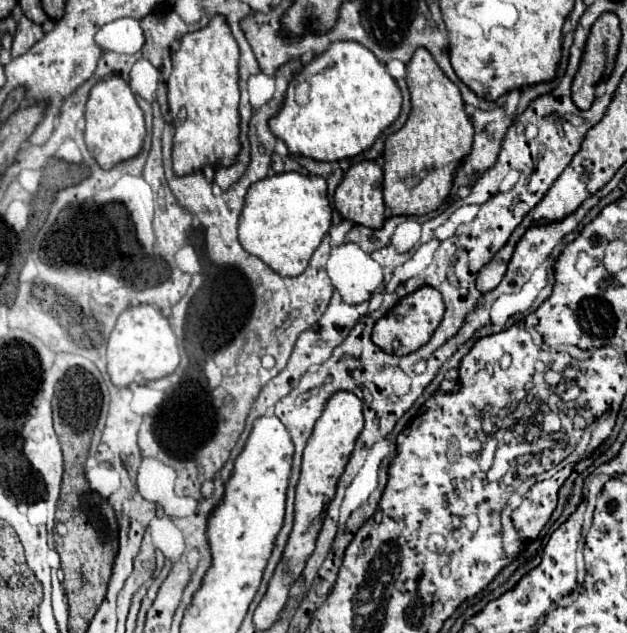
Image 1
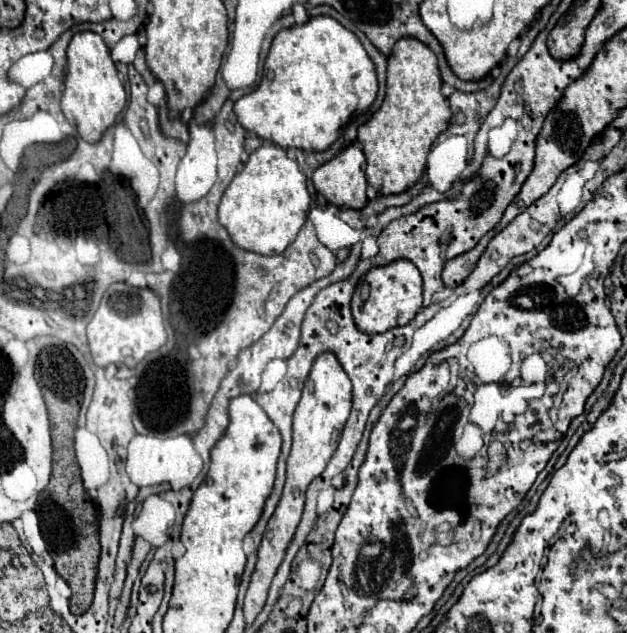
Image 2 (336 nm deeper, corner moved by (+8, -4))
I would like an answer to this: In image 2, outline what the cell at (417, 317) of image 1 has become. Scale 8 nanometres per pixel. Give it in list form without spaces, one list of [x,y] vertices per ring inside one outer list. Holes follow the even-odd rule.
[[[396,259],[382,267],[372,267],[356,285],[352,297],[352,317],[364,333],[384,333],[392,327],[406,325],[422,307],[422,277],[418,267],[408,259]]]

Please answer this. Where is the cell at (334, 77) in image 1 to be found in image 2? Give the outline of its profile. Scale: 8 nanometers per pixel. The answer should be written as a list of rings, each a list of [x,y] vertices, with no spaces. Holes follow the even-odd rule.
[[[318,15],[308,19],[304,25],[294,25],[290,29],[278,31],[266,57],[264,77],[260,85],[256,91],[250,91],[234,103],[234,113],[246,131],[256,133],[262,139],[280,145],[282,149],[296,147],[304,151],[324,151],[340,137],[354,111],[362,113],[374,103],[376,91],[378,81],[374,63],[370,61],[360,39],[344,25],[340,25],[334,17]]]

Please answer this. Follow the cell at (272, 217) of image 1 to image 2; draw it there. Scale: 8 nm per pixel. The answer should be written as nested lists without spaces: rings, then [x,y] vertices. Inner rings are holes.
[[[266,143],[250,153],[242,171],[238,171],[226,187],[218,205],[218,221],[242,249],[272,255],[282,253],[296,239],[296,233],[306,221],[308,209],[310,195],[298,163],[290,159],[282,147]]]

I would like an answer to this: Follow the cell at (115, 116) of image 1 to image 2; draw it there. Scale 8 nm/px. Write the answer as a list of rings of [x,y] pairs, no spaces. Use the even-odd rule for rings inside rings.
[[[92,31],[76,33],[70,39],[66,57],[68,57],[68,67],[66,67],[60,107],[68,123],[78,129],[82,139],[94,143],[102,137],[102,133],[110,125],[114,125],[116,115],[126,107],[126,91],[118,79],[116,65],[110,59],[110,51],[98,33]]]

